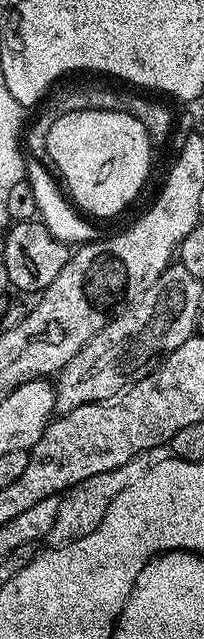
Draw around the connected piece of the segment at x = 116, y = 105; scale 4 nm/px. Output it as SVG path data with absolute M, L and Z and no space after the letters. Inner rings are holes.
M69 81L61 82L59 86L43 100L42 106L39 108L39 111L41 110L40 116L37 117L36 124L32 127L32 132L30 132L29 135L27 132L27 146L29 143L34 150L38 151L36 153L44 151L44 142L48 136L50 125L54 125L54 121L58 121L58 117L69 115L75 111L125 111L126 113L130 113L134 117L138 117L138 121L142 121L142 125L146 125L146 133L150 137L153 148L156 149L160 149L160 146L171 137L172 111L167 107L167 105L169 106L167 102L161 101L156 97L149 97L144 93L137 93L132 89L124 89L128 91L115 91L114 88L107 87L104 83L68 82ZM147 97L152 99L147 99ZM159 101L165 104L159 103Z

